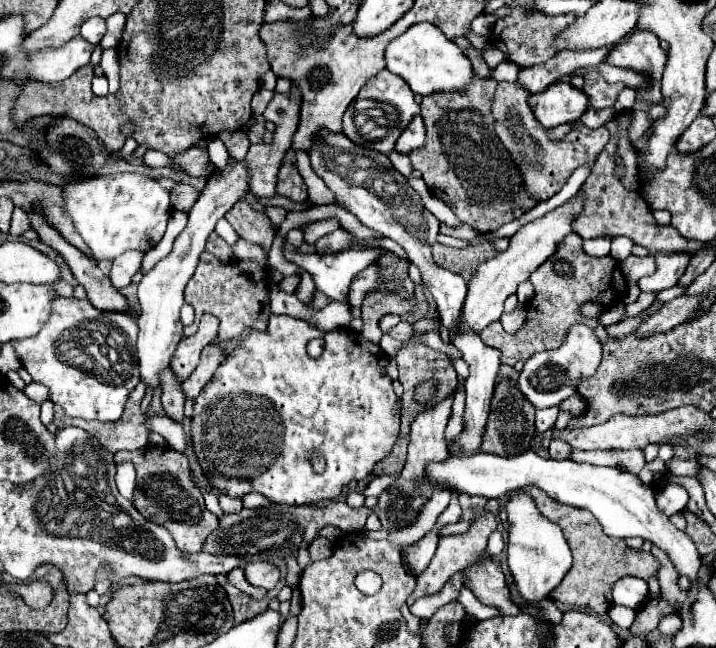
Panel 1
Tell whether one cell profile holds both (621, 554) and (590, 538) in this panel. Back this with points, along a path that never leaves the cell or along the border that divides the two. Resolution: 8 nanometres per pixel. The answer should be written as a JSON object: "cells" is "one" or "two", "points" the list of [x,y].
{"cells":"one","points":[[602,558]]}

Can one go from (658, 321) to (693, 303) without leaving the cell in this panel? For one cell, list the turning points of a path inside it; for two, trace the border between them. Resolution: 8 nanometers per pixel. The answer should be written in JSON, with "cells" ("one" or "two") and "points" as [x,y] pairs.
{"cells":"one","points":[[678,317]]}

